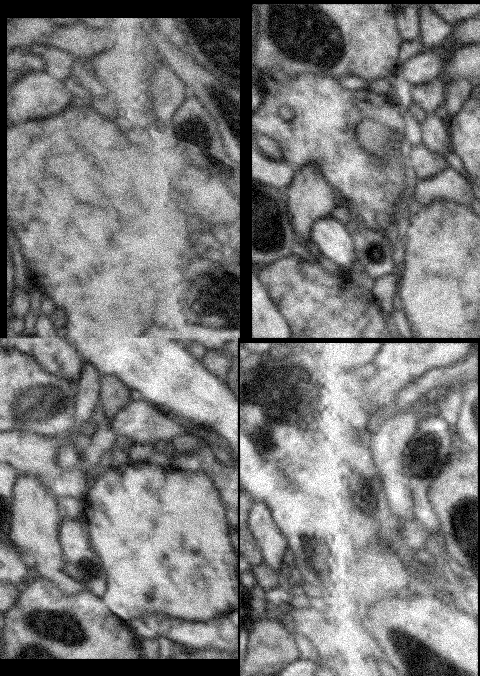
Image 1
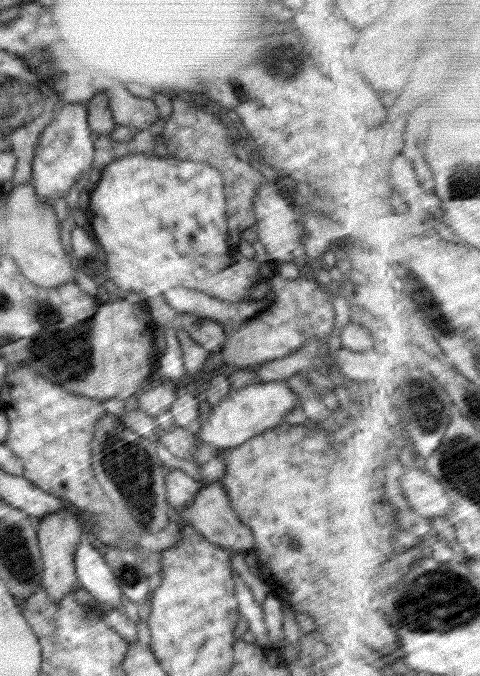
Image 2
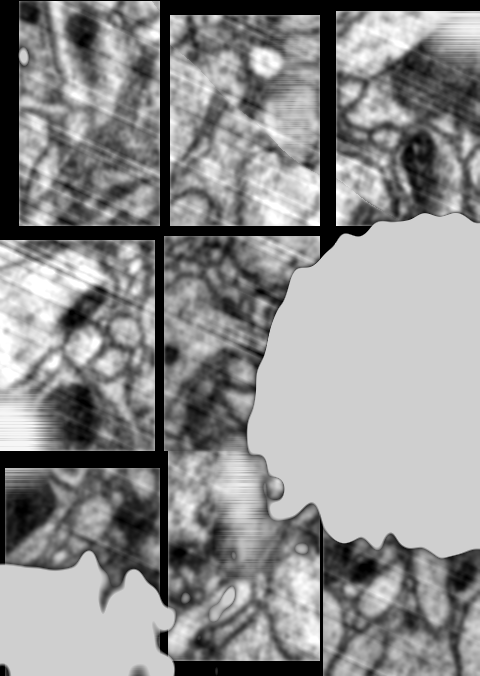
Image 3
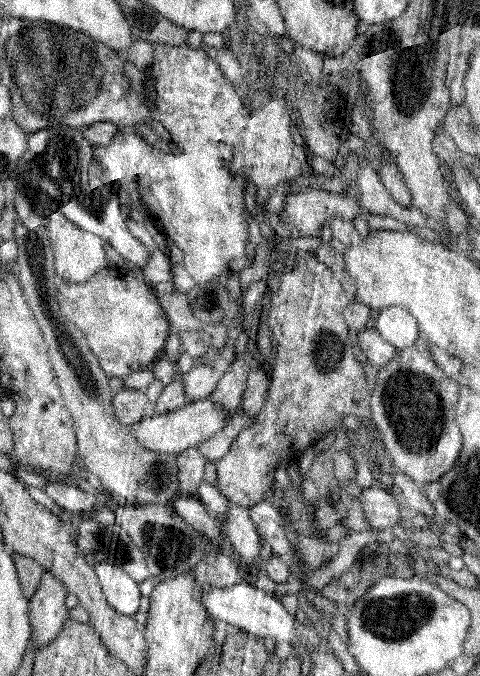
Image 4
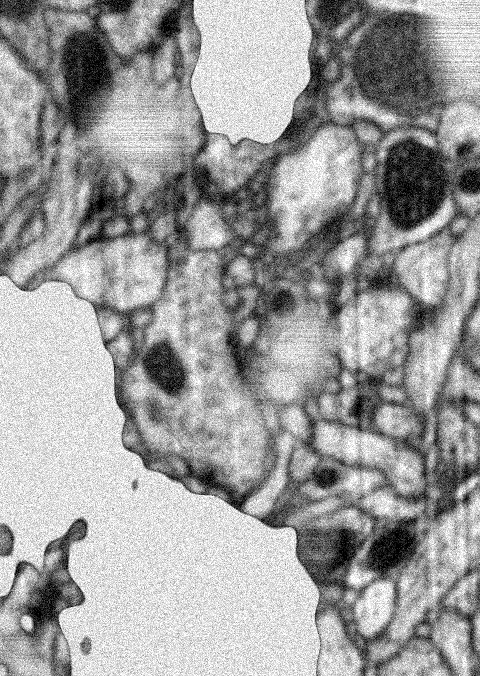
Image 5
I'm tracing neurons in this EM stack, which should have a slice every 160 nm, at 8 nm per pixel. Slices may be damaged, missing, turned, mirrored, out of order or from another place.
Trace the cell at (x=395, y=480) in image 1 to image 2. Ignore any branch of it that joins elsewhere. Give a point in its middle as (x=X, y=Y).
(x=465, y=214)

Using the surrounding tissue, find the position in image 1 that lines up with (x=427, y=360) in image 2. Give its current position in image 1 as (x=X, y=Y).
(x=161, y=39)

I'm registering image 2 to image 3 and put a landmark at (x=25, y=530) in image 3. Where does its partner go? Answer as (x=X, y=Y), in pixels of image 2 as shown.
(x=466, y=507)

